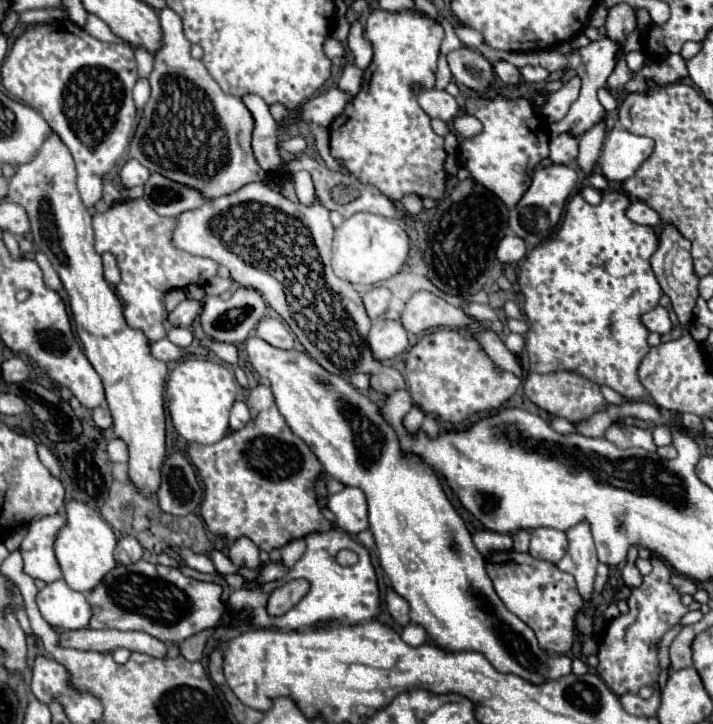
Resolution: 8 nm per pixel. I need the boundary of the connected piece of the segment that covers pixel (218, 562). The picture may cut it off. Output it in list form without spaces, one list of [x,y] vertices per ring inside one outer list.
[[[213,550],[213,552],[209,554],[209,558],[213,560],[215,568],[217,568],[221,574],[231,574],[231,572],[237,570],[237,568],[231,564],[231,560],[229,560],[223,552],[219,552],[219,550]]]

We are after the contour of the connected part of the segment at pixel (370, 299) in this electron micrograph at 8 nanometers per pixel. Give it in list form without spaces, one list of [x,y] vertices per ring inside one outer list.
[[[373,288],[367,294],[363,294],[363,304],[369,318],[377,320],[379,316],[383,316],[389,306],[389,300],[391,300],[391,292],[387,288]]]

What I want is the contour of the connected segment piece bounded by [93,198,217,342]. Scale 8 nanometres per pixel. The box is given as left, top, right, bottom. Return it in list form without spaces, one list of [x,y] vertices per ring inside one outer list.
[[[125,200],[113,204],[107,212],[93,216],[95,228],[95,246],[97,252],[111,252],[117,258],[121,270],[119,282],[119,296],[125,304],[123,314],[131,328],[143,330],[145,336],[156,342],[167,335],[158,333],[163,330],[163,321],[167,318],[167,311],[163,304],[163,294],[171,288],[185,288],[189,284],[207,284],[209,278],[217,274],[217,262],[209,258],[195,258],[183,250],[171,246],[171,230],[175,226],[173,218],[163,218],[141,200]]]

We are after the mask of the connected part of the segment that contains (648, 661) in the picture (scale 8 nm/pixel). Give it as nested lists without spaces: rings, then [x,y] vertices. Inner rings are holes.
[[[651,558],[651,564],[653,564],[653,572],[643,578],[643,584],[639,588],[631,590],[629,614],[619,616],[609,624],[607,634],[603,638],[603,646],[599,648],[597,654],[599,656],[597,674],[617,696],[637,694],[641,686],[651,686],[657,680],[659,676],[657,642],[687,612],[695,610],[693,606],[683,606],[681,596],[669,584],[669,576],[671,576],[669,566],[659,558]]]

